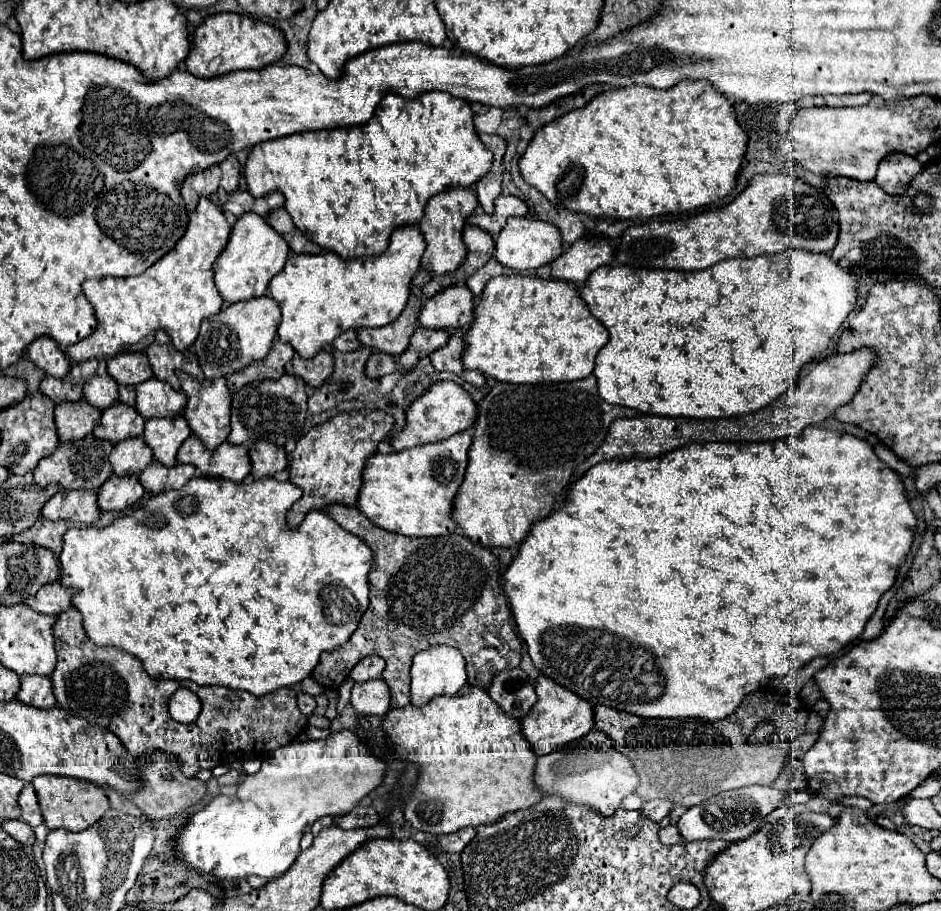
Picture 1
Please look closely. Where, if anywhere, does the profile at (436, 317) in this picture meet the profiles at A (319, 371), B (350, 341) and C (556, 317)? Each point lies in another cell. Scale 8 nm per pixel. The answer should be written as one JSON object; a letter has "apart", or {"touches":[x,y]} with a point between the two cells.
{"A":"apart","B":"apart","C":{"touches":[472,318]}}

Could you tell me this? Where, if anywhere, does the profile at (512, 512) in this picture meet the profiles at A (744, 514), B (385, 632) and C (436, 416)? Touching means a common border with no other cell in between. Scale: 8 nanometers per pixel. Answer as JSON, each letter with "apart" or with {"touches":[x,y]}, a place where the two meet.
{"A":{"touches":[548,514]},"B":{"touches":[476,542]},"C":{"touches":[475,416]}}

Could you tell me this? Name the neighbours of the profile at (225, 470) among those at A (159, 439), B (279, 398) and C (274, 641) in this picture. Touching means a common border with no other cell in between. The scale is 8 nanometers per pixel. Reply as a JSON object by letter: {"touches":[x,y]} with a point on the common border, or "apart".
{"A":{"touches":[180,446]},"B":{"touches":[237,443]},"C":{"touches":[220,478]}}

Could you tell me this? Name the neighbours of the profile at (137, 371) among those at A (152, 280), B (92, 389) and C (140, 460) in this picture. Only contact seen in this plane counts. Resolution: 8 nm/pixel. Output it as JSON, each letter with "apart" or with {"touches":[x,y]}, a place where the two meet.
{"A":{"touches":[127,350]},"B":{"touches":[113,379]},"C":"apart"}

